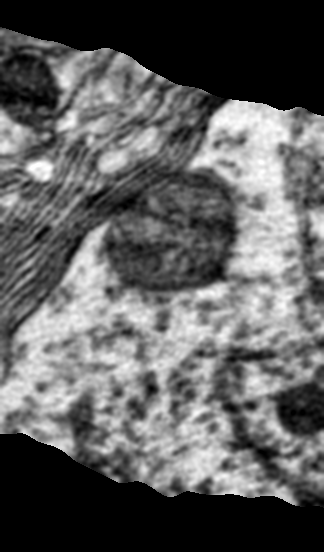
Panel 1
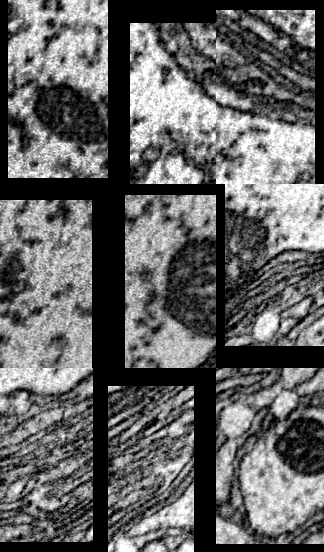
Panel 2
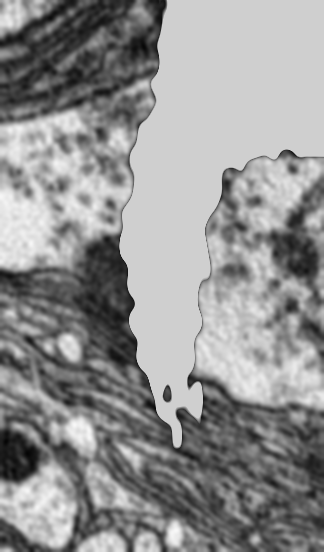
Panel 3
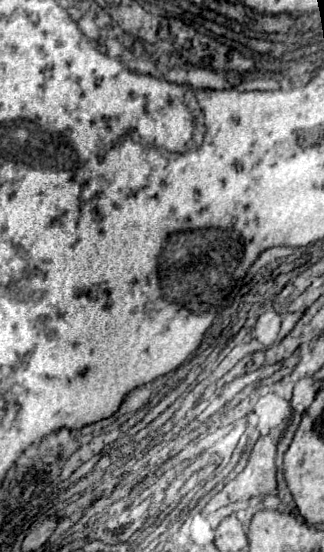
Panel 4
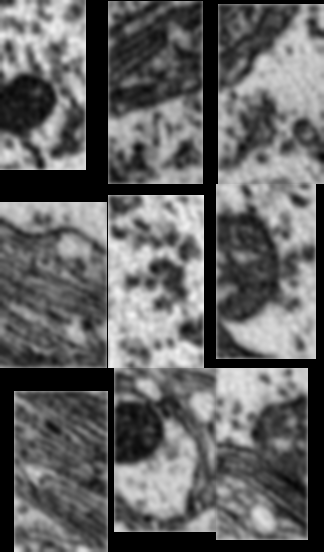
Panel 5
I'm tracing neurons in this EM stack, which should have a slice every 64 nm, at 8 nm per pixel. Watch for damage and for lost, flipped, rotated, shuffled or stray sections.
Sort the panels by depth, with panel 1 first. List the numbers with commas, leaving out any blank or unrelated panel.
1, 5, 2, 4, 3

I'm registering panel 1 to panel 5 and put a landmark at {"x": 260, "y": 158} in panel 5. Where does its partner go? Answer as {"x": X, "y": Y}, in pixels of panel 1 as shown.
{"x": 301, "y": 297}

